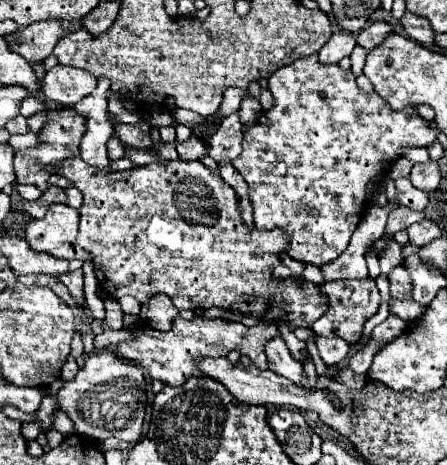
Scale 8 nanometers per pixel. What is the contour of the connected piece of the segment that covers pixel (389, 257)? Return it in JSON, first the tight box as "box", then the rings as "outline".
{"box":[380,241,402,275],"outline":[[[390,241],[390,245],[388,245],[388,249],[382,253],[382,257],[380,257],[380,267],[382,267],[382,273],[384,275],[388,275],[388,271],[392,269],[392,267],[396,267],[396,265],[400,265],[402,263],[402,249],[400,249],[400,245],[396,243],[396,241]]]}

